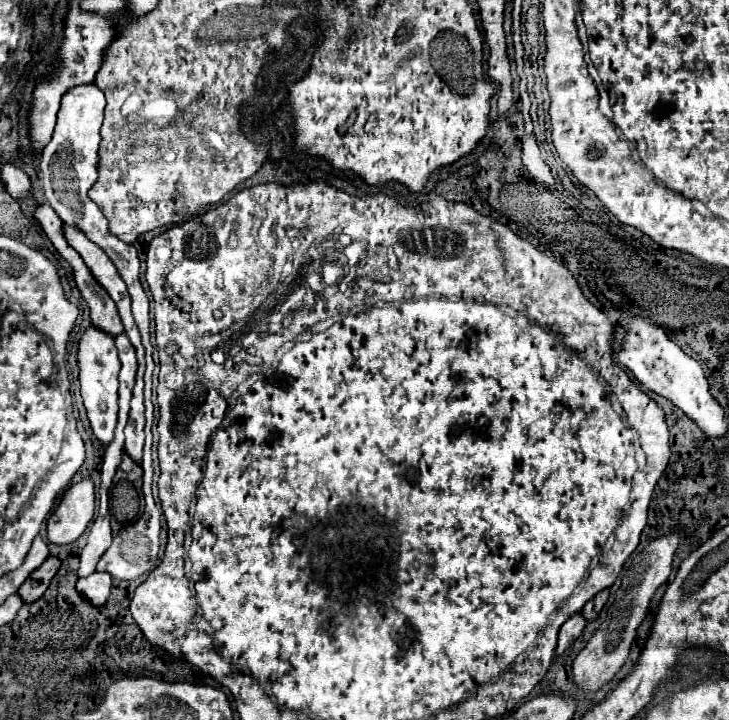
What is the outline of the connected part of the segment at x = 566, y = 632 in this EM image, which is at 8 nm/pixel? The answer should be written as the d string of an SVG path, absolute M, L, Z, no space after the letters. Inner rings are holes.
M581 614L571 616L571 618L561 626L561 630L559 630L559 642L557 642L557 656L561 656L561 654L565 652L565 648L567 648L573 640L577 640L577 638L581 636L583 628L585 628L585 618L583 618Z

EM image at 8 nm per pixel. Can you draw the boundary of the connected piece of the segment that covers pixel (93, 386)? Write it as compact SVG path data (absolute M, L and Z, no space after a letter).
M91 326L81 336L81 342L79 342L79 382L81 382L81 396L87 410L87 418L91 422L91 430L103 446L109 446L109 442L113 440L113 430L117 426L119 370L121 370L121 362L117 358L113 336Z

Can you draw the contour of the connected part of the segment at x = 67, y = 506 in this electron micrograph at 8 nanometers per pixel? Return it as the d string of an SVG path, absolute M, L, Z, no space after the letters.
M91 478L71 486L61 504L47 520L47 540L53 544L73 544L89 526L95 514L95 494Z

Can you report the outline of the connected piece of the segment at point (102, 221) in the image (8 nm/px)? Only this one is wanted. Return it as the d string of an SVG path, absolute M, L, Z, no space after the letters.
M95 84L75 86L71 88L63 100L57 114L57 126L53 132L51 142L43 148L41 156L41 172L39 178L45 188L45 198L49 206L55 210L55 214L63 220L65 226L73 226L81 230L91 242L95 242L115 264L117 272L121 274L123 282L127 284L129 296L133 300L133 318L135 324L141 330L143 346L147 350L147 364L151 366L151 352L153 346L149 342L149 300L147 294L139 282L139 256L137 250L131 244L121 242L117 236L109 232L107 218L101 214L95 202L89 200L87 192L97 182L97 164L99 164L99 142L101 142L101 122L103 122L103 108L105 108L105 96Z

